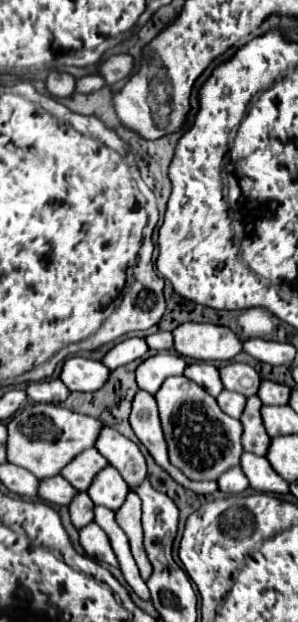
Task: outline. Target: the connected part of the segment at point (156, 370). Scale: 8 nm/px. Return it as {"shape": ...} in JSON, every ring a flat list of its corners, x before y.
{"shape":[[168,350,156,352,136,368,136,382,142,390,156,394,166,378,182,376,186,366,188,366,186,358,178,356,176,352,168,352]]}

